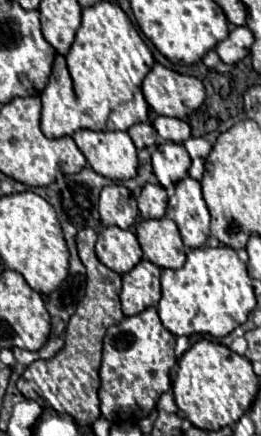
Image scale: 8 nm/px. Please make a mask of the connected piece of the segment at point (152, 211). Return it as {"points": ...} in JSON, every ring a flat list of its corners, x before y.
{"points":[[146,185,138,197,138,209,144,219,162,219,166,215,166,191,160,185]]}

